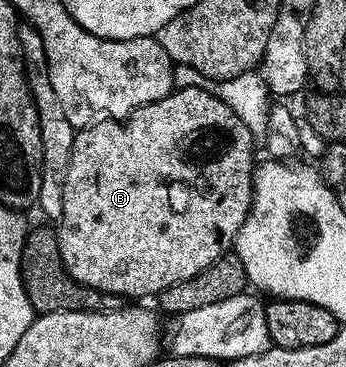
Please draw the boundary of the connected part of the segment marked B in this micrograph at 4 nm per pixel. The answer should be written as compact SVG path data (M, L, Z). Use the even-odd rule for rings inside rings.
M184 85L173 90L171 95L162 97L162 101L137 107L123 121L105 119L102 123L94 123L91 127L77 130L74 149L70 157L70 169L66 173L66 185L62 197L62 217L58 221L60 262L67 269L68 275L74 277L74 281L78 281L82 285L121 297L129 297L128 295L156 297L161 291L174 286L175 283L194 279L211 263L221 259L225 252L235 244L236 235L242 229L248 211L252 207L252 177L254 174L252 143L254 143L254 137L250 133L246 121L242 121L242 117L238 117L235 106L222 102L211 91L191 85Z

